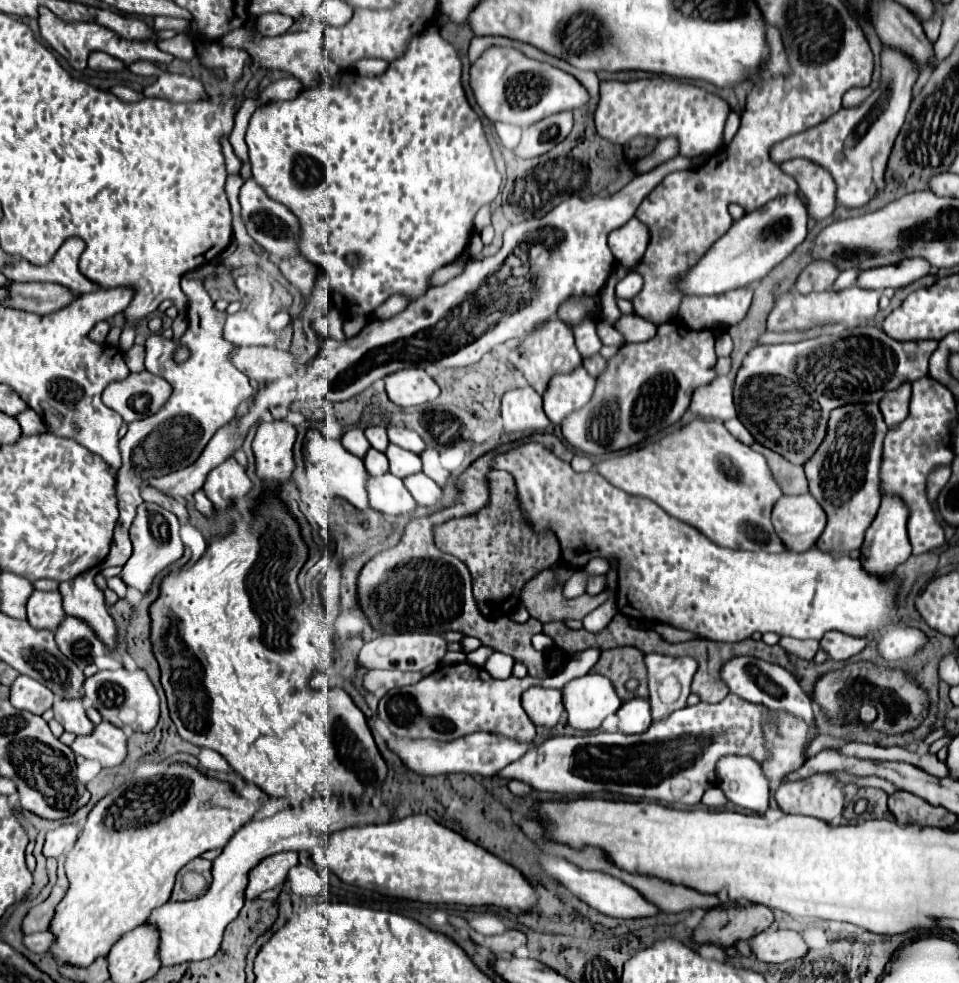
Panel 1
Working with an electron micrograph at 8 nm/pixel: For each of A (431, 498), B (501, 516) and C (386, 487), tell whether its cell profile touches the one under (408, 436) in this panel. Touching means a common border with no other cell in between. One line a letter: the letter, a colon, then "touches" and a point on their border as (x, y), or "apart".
A: apart
B: apart
C: apart

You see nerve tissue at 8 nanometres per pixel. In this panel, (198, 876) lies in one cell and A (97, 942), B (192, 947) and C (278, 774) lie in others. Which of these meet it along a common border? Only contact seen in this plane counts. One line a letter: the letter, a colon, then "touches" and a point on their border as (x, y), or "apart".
A: touches (177, 874)
B: touches (200, 895)
C: apart

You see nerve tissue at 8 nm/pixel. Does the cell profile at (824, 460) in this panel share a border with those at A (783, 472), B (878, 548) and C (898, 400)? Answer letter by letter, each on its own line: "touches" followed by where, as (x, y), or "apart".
A: touches (806, 478)
B: touches (871, 522)
C: touches (882, 415)

